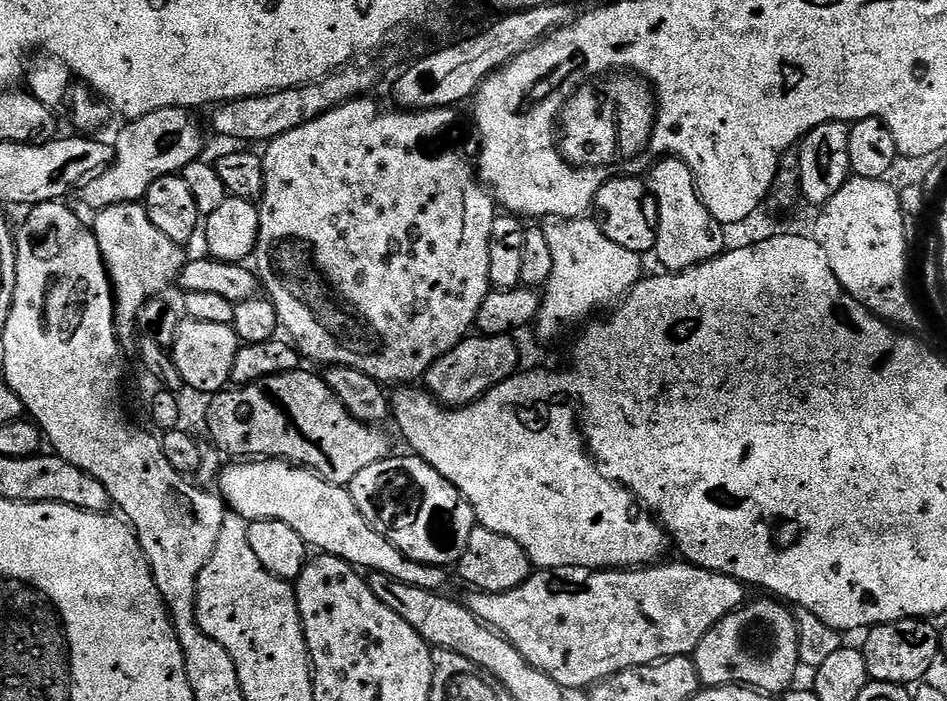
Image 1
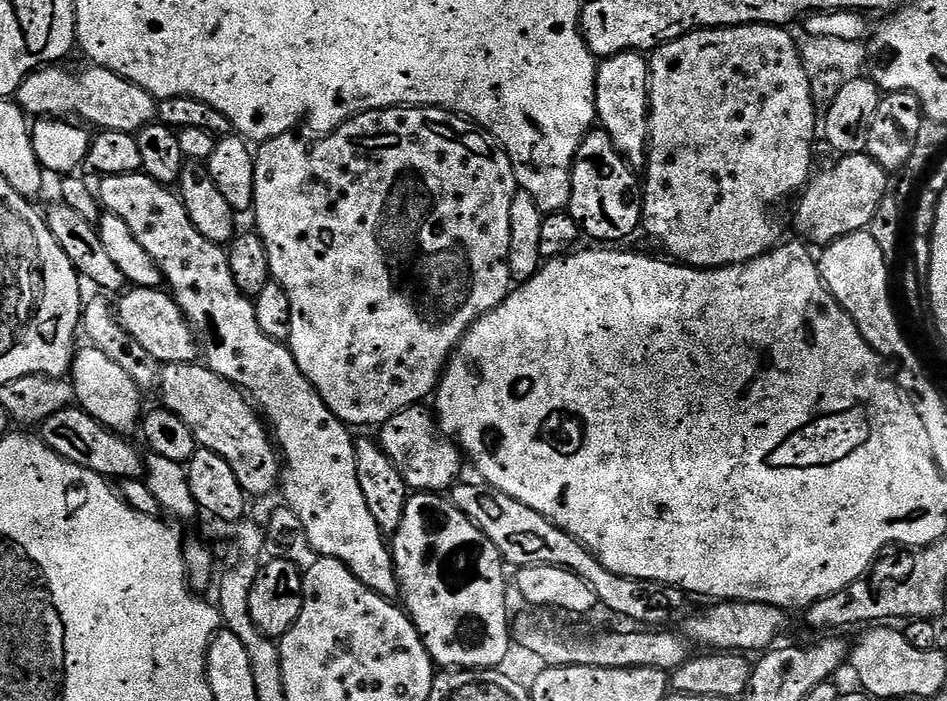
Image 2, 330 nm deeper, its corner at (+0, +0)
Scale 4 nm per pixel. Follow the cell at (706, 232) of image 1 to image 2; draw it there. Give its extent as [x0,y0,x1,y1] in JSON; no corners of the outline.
[596,52,650,169]

